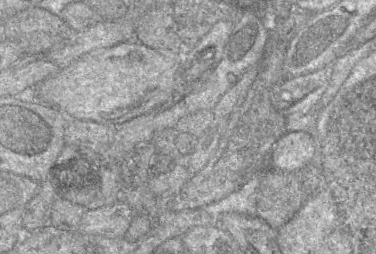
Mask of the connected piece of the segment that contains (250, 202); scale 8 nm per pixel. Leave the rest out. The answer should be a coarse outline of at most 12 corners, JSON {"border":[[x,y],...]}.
{"border":[[261,174],[204,209],[219,225],[226,213],[256,216]]}

